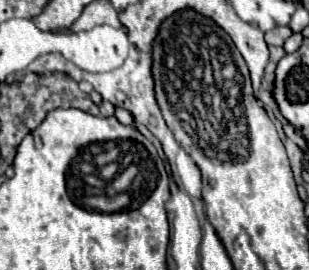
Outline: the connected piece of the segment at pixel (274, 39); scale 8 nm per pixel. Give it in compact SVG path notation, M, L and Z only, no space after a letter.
M276 27L272 31L266 31L266 45L284 45L284 41L292 35L288 27Z

